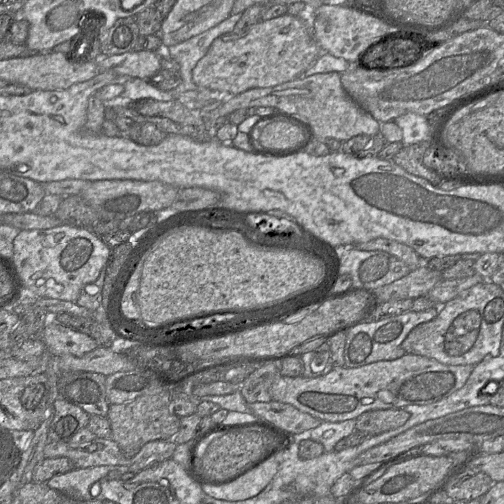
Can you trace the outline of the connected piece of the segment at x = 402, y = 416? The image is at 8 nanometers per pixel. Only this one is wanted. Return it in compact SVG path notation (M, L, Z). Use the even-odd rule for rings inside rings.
M378 409L364 412L355 419L355 429L374 436L402 426L410 414L404 409Z

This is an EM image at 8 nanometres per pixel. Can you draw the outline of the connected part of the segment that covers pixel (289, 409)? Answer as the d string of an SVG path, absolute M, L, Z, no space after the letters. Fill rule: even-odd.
M275 400L254 402L249 404L249 408L256 418L265 419L289 432L292 436L305 436L322 422L290 404Z

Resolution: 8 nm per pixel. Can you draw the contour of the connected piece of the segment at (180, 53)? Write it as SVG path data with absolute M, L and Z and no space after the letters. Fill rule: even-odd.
M231 14L215 27L164 50L166 55L180 65L182 83L179 90L209 90L199 88L193 82L192 71L198 61L207 53L213 41L220 36L231 33L240 18L241 14Z

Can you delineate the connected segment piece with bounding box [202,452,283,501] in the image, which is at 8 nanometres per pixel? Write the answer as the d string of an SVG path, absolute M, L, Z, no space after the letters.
M280 452L233 481L223 484L208 481L202 489L206 495L221 500L239 501L252 498L270 483L282 461L283 452Z

